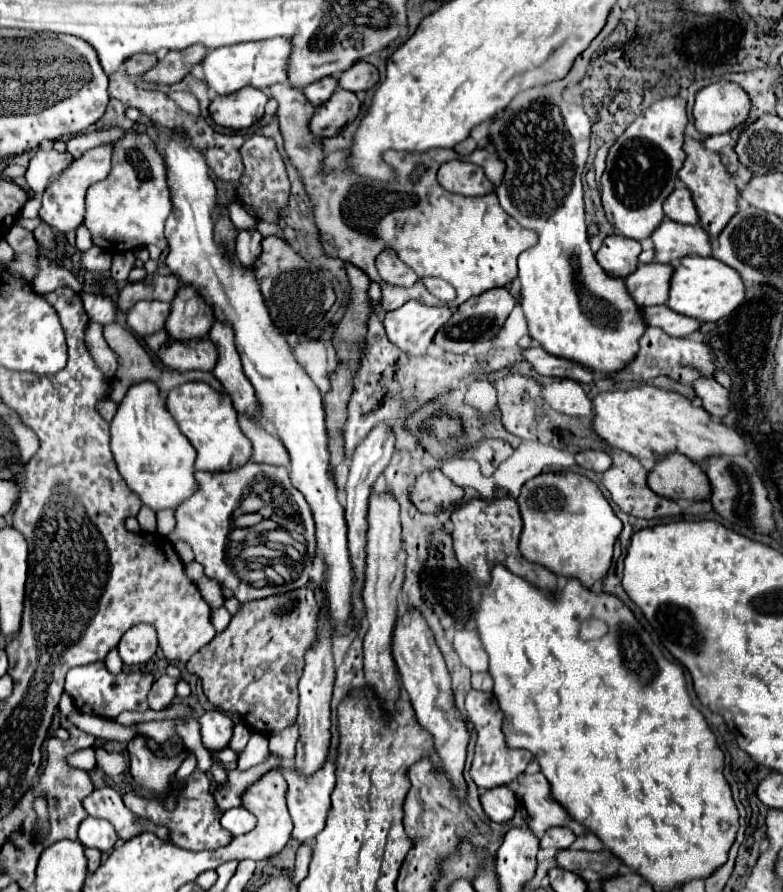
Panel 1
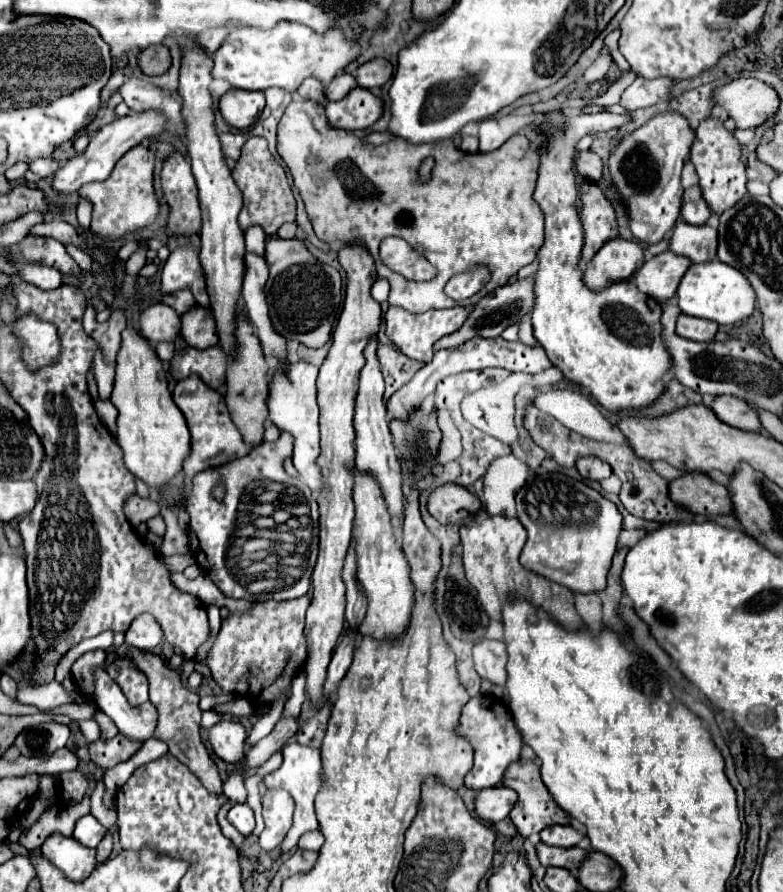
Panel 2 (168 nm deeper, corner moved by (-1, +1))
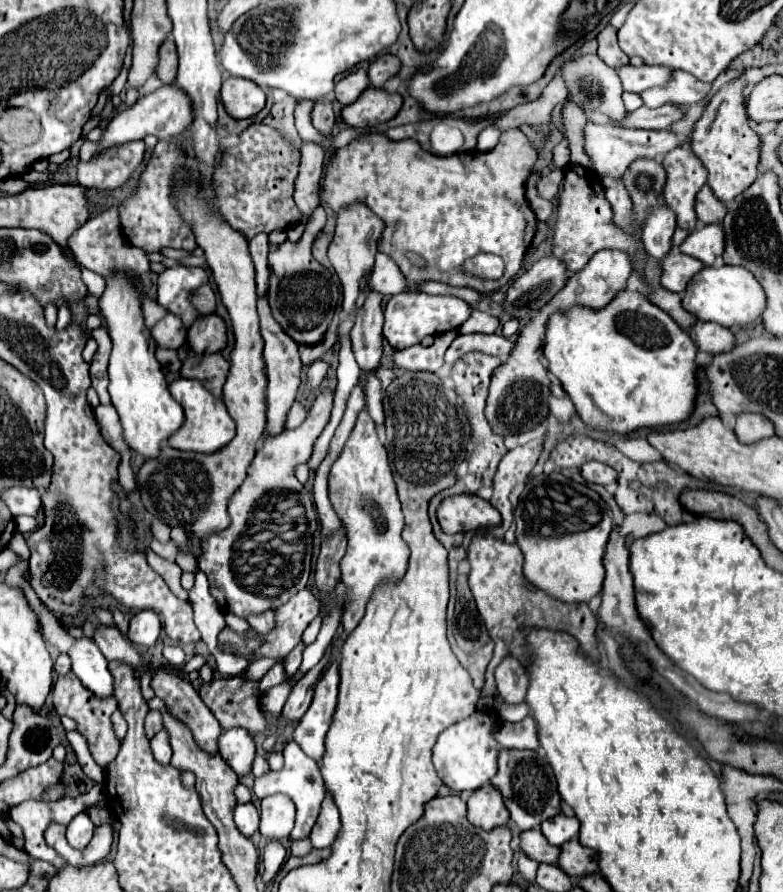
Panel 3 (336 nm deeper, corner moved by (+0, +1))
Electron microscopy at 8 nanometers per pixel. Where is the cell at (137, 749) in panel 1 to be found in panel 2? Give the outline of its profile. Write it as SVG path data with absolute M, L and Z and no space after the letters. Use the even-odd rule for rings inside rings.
M95 673L95 703L97 707L113 719L119 733L131 741L145 743L153 737L157 725L157 709L147 701L133 707L119 685L107 677L107 673Z

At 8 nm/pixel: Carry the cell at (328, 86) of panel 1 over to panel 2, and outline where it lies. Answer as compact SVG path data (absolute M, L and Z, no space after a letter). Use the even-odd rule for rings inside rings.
M345 73L345 75L337 75L327 87L325 87L325 97L327 101L339 101L343 99L351 89L355 87L355 77Z

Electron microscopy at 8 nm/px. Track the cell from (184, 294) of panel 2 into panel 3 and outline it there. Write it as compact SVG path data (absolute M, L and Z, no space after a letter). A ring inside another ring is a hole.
M202 285L192 293L192 303L202 315L212 315L216 311L216 295L210 285Z

